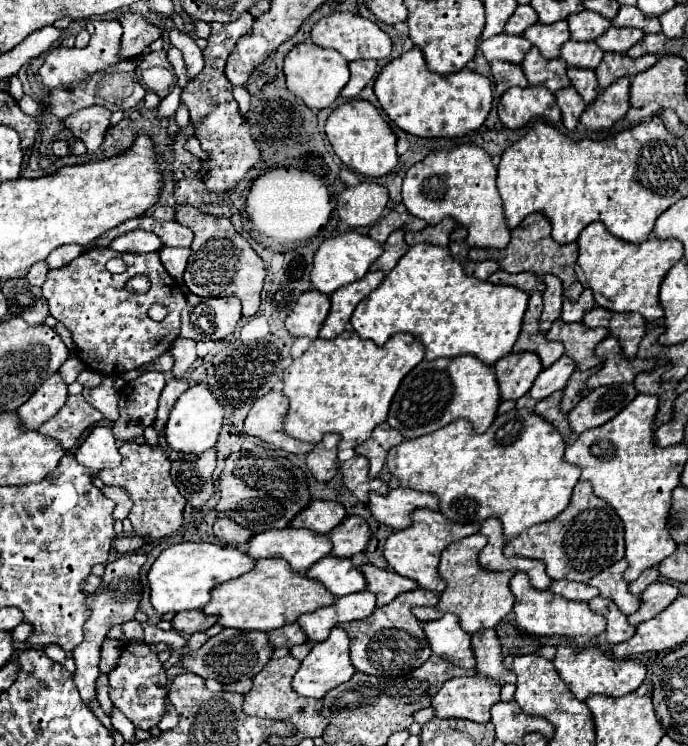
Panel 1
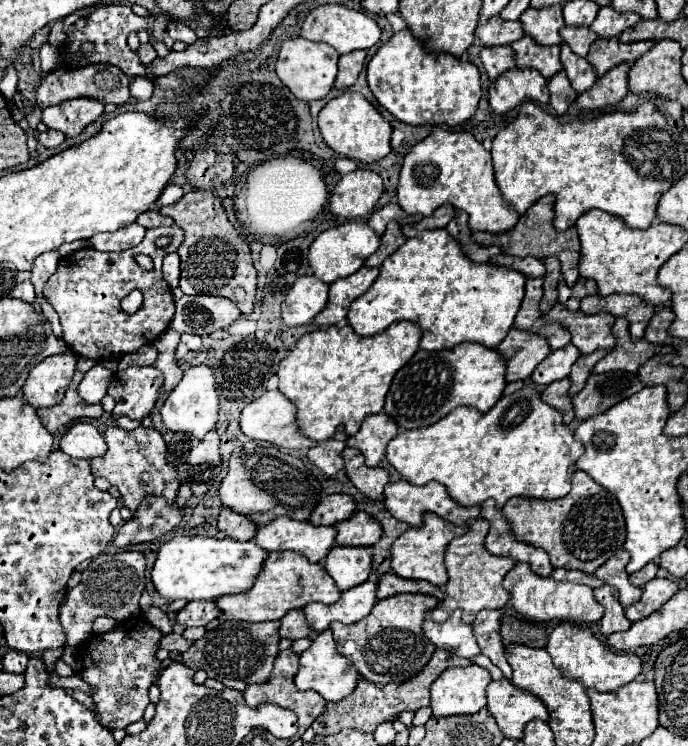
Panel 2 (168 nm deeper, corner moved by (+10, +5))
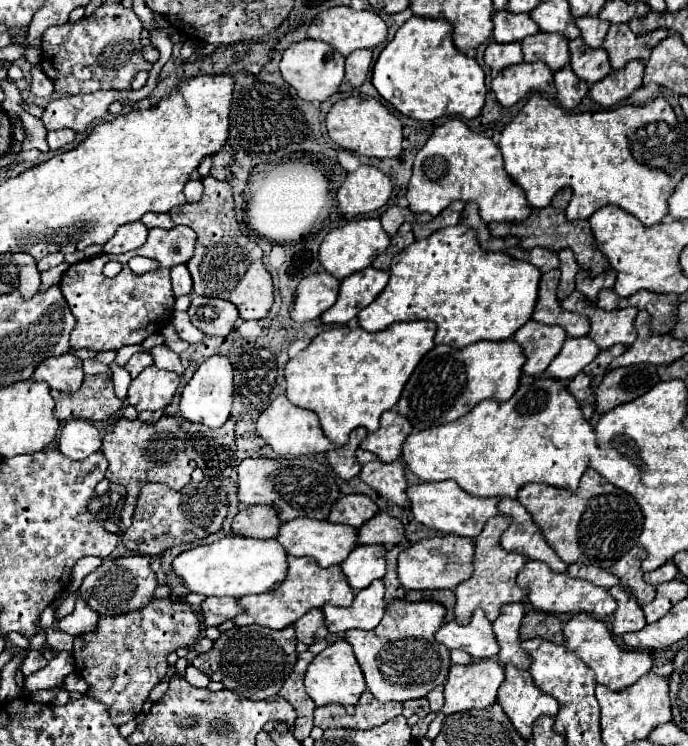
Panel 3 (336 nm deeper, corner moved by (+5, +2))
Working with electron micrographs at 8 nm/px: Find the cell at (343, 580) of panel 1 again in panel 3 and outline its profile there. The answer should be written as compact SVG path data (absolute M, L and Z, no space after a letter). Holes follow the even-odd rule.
M357 545L351 555L341 563L349 585L355 591L365 589L375 579L385 575L385 547L383 545Z

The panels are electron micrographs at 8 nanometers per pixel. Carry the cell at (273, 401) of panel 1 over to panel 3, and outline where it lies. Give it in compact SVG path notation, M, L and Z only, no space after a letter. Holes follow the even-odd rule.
M279 395L259 417L257 421L257 435L263 437L277 455L283 457L299 457L299 455L317 455L317 453L327 453L331 449L335 449L337 445L331 443L321 427L319 427L319 419L313 411L309 409L301 409L297 405L293 405L285 395Z

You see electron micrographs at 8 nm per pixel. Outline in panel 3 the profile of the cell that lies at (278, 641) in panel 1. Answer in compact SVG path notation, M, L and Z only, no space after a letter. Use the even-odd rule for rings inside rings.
M311 609L307 615L303 615L299 621L295 621L295 633L297 633L297 639L307 645L325 639L329 635L329 631L325 625L323 611Z

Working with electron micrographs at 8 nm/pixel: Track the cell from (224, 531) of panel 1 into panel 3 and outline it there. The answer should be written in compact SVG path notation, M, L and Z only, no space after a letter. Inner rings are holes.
M251 505L241 509L233 519L233 533L243 537L255 537L255 539L271 539L277 537L281 527L281 521L277 517L277 511L267 505Z

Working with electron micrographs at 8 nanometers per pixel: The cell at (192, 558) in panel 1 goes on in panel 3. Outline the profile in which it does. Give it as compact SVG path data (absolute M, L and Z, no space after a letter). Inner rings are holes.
M227 535L211 545L199 545L173 559L175 573L193 593L205 597L235 597L273 591L287 577L287 551L275 539L251 539Z

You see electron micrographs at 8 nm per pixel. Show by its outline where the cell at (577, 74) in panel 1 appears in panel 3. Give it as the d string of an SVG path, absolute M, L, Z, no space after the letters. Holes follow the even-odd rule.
M577 37L575 41L569 41L569 51L571 51L571 69L579 79L587 81L589 85L601 81L611 71L609 57L603 47L599 49L587 47L583 39Z

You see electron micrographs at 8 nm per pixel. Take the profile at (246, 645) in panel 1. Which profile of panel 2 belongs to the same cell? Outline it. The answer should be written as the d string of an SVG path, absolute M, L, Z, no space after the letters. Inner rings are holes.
M226 620L218 630L208 630L200 640L196 640L184 654L182 662L192 670L204 670L208 678L220 680L226 688L244 690L248 684L266 682L272 670L272 662L278 654L278 622L234 622Z

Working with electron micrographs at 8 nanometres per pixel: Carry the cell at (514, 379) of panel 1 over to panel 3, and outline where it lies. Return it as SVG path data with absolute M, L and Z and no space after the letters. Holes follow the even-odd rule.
M527 321L513 335L513 339L523 347L523 353L527 357L523 365L523 373L537 375L543 373L549 367L549 363L555 359L555 355L561 351L567 333L559 325Z

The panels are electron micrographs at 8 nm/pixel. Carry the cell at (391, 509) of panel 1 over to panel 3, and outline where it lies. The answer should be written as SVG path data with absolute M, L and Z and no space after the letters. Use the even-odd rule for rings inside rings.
M453 479L447 481L439 481L439 483L419 483L419 485L409 485L407 489L409 501L411 501L411 511L415 515L415 521L437 529L441 533L455 533L461 537L471 537L475 539L483 525L487 523L487 519L495 517L497 511L497 503L499 497L475 497L475 495L467 495L463 489L457 487L457 483Z

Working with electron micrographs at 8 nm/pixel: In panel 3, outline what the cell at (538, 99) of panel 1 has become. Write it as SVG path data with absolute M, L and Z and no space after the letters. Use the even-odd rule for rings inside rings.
M517 63L505 67L491 83L497 101L503 107L515 105L519 99L525 97L527 91L547 95L555 99L555 85L553 85L553 71L545 63Z

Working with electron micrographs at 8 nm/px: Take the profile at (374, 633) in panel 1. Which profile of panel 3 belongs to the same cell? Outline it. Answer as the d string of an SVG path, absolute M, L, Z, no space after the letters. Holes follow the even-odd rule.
M393 601L385 609L385 617L371 631L351 629L345 633L345 641L351 643L353 653L363 669L367 691L387 701L423 699L433 687L443 685L451 667L449 649L435 639L435 631L443 625L445 607L437 601Z

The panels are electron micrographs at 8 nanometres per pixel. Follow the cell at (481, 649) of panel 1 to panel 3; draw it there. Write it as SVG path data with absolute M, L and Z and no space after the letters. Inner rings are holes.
M509 603L501 607L501 615L493 623L495 637L499 641L499 661L501 663L513 663L519 669L529 669L531 659L521 647L519 639L519 627L521 619L525 615L525 607L521 603Z

